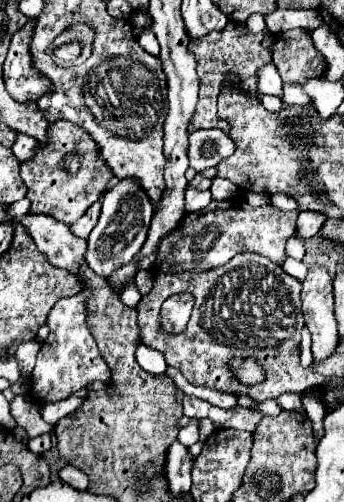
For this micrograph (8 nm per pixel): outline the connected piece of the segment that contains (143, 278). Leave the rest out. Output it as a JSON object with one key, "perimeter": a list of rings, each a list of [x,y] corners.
{"perimeter":[[[137,271],[137,275],[135,275],[135,285],[137,285],[137,289],[139,289],[143,295],[149,293],[149,287],[153,285],[151,273],[149,273],[149,271]]]}

